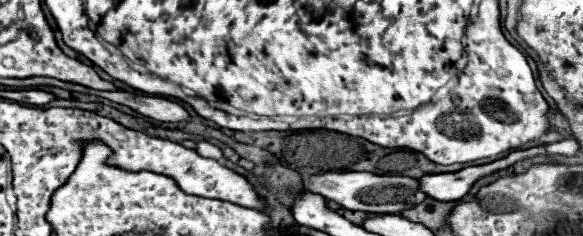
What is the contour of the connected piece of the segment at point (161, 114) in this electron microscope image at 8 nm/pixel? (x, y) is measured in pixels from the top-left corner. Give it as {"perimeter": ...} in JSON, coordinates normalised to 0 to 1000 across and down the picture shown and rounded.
{"perimeter":[[[194,381],[194,432],[221,449],[225,466],[238,475],[242,492],[262,500],[269,517],[317,517],[317,508],[324,508],[321,466],[307,432],[280,415],[280,407]]]}

